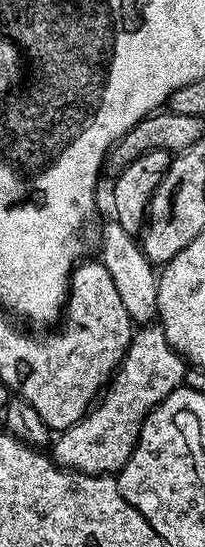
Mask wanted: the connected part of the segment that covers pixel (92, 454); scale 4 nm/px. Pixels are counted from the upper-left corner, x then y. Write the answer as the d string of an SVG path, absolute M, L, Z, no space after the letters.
M138 328L124 360L100 400L90 408L82 421L70 429L60 430L58 437L61 438L51 448L54 463L72 472L90 473L96 477L120 473L137 446L145 416L163 399L167 399L167 395L182 388L186 372L185 358L169 346L164 329Z

